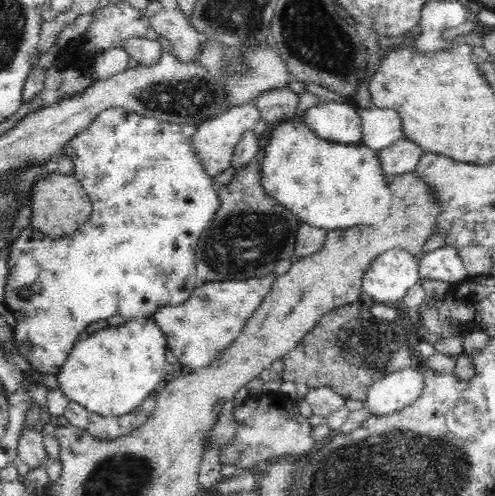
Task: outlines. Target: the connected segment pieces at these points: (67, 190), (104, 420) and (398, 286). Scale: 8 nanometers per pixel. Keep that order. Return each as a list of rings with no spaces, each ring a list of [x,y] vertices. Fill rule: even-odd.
[[[48,173],[38,179],[29,194],[31,226],[52,239],[74,234],[84,224],[93,211],[92,199],[86,194],[82,183],[73,175]]]
[[[152,394],[146,398],[138,410],[118,418],[91,413],[88,421],[88,433],[96,439],[106,439],[107,441],[126,436],[126,434],[138,430],[144,424],[143,422],[150,418],[154,412],[156,399],[156,396]]]
[[[390,248],[363,272],[362,290],[374,303],[393,305],[419,283],[419,266],[407,250]]]

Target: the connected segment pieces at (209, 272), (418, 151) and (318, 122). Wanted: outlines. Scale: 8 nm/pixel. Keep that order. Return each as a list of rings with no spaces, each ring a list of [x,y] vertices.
[[[261,155],[247,166],[236,169],[232,180],[218,189],[220,208],[198,241],[197,286],[205,282],[241,281],[274,272],[280,260],[294,254],[296,232],[302,224],[290,210],[268,196],[262,186]]]
[[[405,135],[388,148],[379,150],[378,158],[386,180],[392,182],[395,176],[414,171],[423,153],[422,148]]]
[[[323,100],[308,108],[301,120],[320,138],[353,145],[362,140],[362,119],[358,109],[351,101],[336,103]]]

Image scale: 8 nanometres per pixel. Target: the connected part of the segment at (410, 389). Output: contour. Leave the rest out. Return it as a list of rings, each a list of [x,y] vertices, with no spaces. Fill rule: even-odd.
[[[414,368],[388,374],[379,382],[374,382],[364,403],[371,415],[385,416],[405,410],[420,396],[426,384],[426,375]]]

